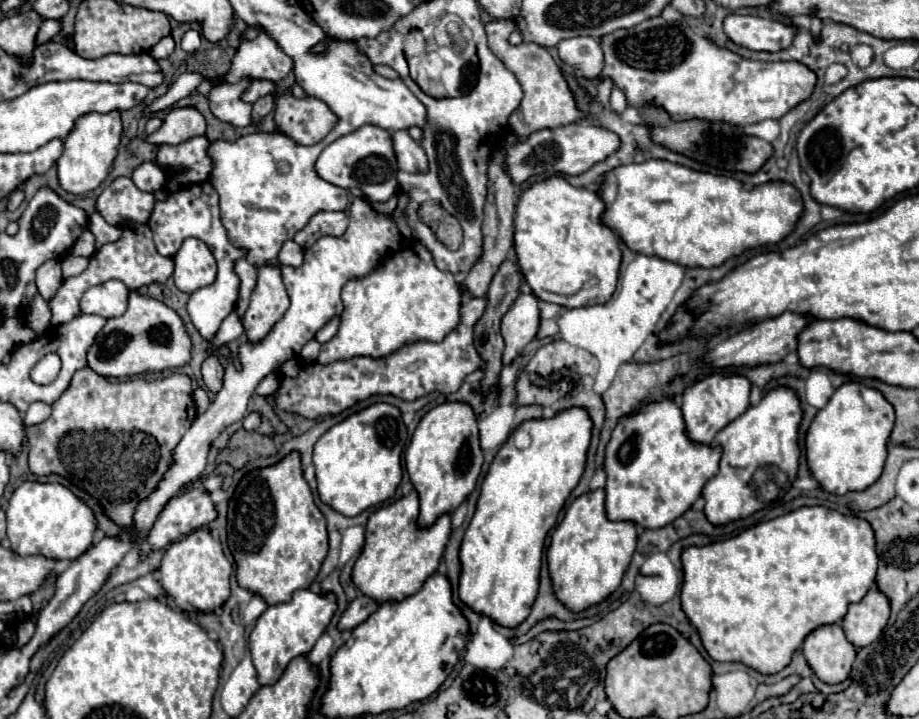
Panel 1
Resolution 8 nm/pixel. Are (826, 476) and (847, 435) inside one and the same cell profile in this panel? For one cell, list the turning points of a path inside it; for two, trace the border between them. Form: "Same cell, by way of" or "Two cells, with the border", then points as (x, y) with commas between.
Same cell, by way of (836, 456)

